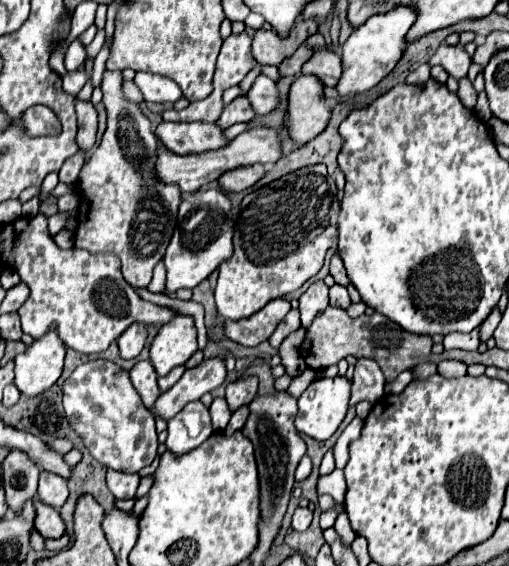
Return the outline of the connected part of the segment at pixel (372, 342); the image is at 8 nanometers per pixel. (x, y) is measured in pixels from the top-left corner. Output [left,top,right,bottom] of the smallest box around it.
[300,306,432,380]

